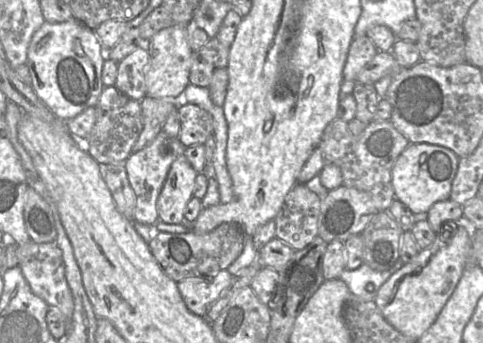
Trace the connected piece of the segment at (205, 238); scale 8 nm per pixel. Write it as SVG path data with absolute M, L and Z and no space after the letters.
M226 222L204 234L192 230L180 234L159 231L148 245L163 271L175 282L181 282L189 278L215 275L227 269L242 253L245 240L246 234L238 224Z

